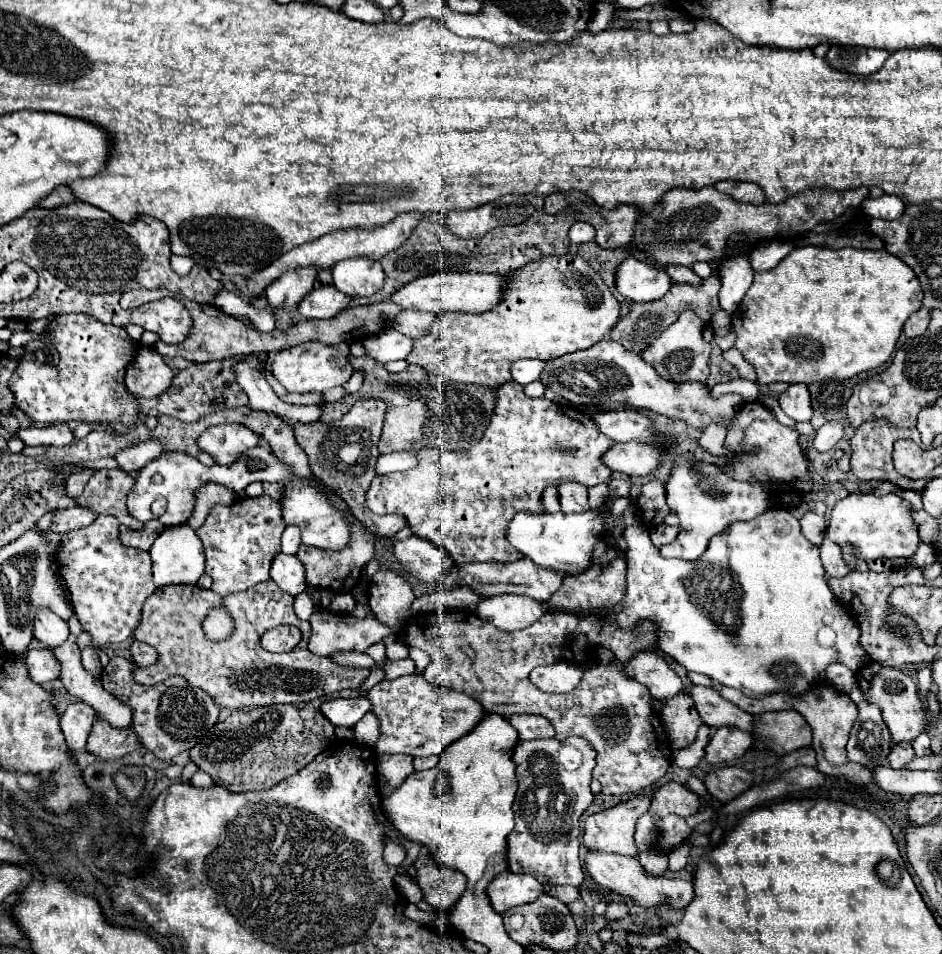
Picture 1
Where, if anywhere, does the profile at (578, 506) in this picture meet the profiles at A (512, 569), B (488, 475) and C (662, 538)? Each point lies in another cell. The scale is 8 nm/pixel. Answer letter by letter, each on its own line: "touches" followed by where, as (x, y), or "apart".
A: apart
B: touches (575, 482)
C: apart

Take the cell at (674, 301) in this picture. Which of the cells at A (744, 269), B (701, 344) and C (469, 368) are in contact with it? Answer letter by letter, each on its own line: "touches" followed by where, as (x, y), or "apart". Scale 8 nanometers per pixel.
A: touches (720, 286)
B: touches (674, 322)
C: touches (613, 327)

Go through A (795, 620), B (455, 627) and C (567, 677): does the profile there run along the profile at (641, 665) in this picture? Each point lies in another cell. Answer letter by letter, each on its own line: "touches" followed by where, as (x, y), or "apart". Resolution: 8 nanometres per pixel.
A: touches (662, 653)
B: touches (636, 678)
C: apart

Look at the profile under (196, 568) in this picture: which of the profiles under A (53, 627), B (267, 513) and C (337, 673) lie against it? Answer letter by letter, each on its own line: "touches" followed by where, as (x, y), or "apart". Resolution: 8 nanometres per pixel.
A: apart
B: touches (202, 549)
C: touches (177, 584)

